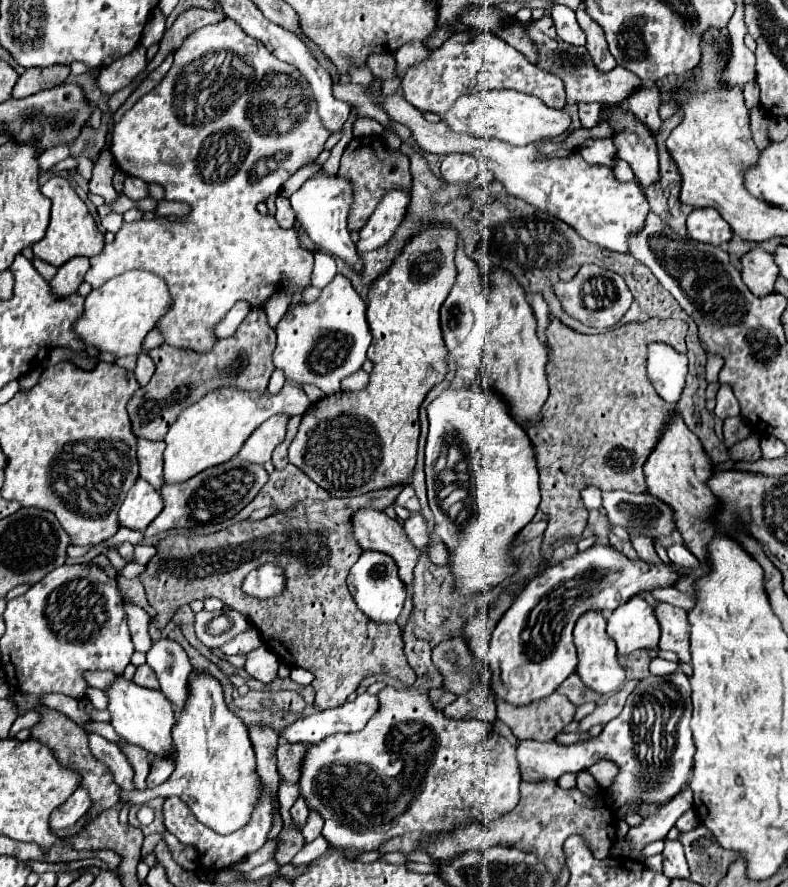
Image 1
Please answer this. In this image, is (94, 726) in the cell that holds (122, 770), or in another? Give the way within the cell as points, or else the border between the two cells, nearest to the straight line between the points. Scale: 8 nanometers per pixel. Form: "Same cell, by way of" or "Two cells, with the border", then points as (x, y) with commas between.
Two cells, with the border (88, 734), (97, 733), (101, 737), (104, 737), (104, 739), (107, 739), (111, 743), (116, 743), (116, 745), (118, 745)

